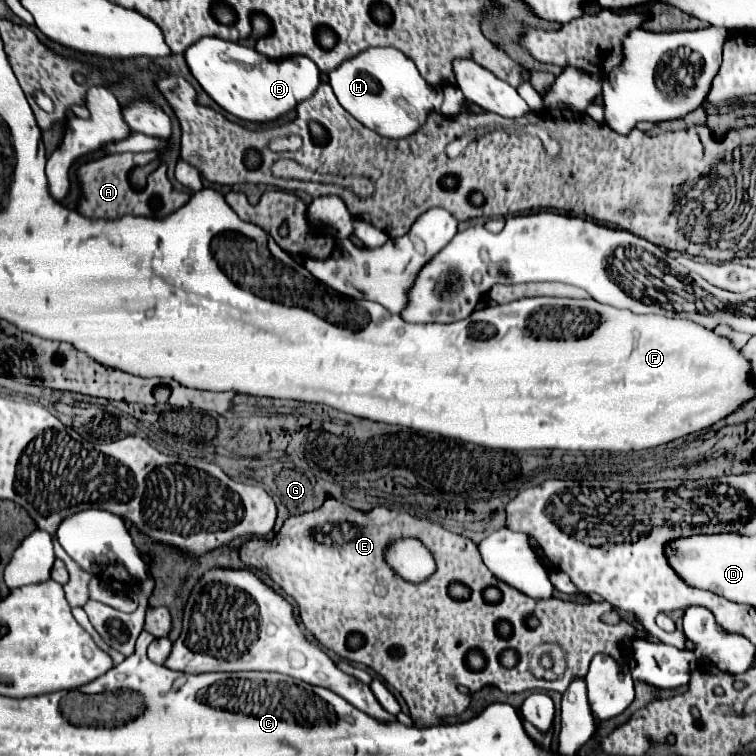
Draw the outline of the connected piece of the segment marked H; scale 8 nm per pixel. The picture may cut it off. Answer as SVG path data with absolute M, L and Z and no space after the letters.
M367 48L361 54L341 62L335 70L329 72L329 84L339 100L339 104L361 124L365 124L367 128L375 130L377 134L385 136L385 138L405 138L409 134L413 134L417 128L421 128L427 120L427 116L435 110L439 112L441 102L439 98L443 96L439 90L431 88L419 74L417 66L413 64L413 60L409 60L403 52L395 50L395 48Z

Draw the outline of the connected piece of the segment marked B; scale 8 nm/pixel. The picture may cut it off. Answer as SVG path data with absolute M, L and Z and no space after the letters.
M205 36L185 52L187 66L201 88L229 114L247 122L273 122L295 110L299 102L307 100L319 88L319 68L303 56L271 60L255 48L237 42Z

